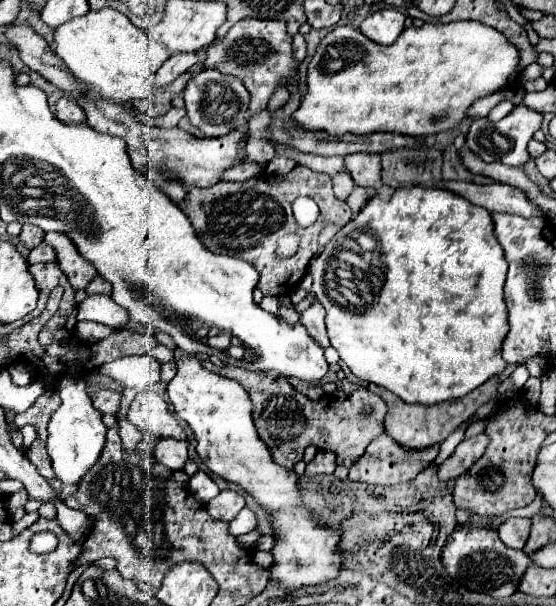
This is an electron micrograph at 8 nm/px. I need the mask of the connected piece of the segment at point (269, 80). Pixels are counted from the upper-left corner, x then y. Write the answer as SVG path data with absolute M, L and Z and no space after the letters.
M247 18L247 20L241 20L239 24L235 24L227 32L225 38L215 40L209 46L203 66L215 68L223 74L237 76L251 94L251 102L249 102L251 114L257 114L267 108L267 100L273 94L273 90L277 86L285 86L285 80L295 74L297 64L293 60L291 36L287 36L283 22Z

